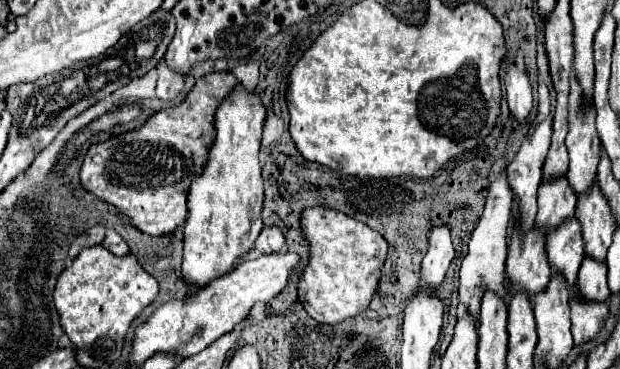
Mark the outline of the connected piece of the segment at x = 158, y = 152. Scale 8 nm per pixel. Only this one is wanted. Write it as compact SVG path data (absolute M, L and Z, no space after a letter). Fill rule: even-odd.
M207 73L201 79L197 79L193 89L187 93L185 101L177 107L159 109L145 121L143 127L115 135L103 143L91 145L85 153L79 173L83 189L93 193L97 199L117 207L119 213L123 213L135 229L147 235L173 233L187 219L189 185L201 173L207 161L205 153L213 143L213 113L225 99L225 95L233 91L233 85L237 85L237 79L231 73Z

